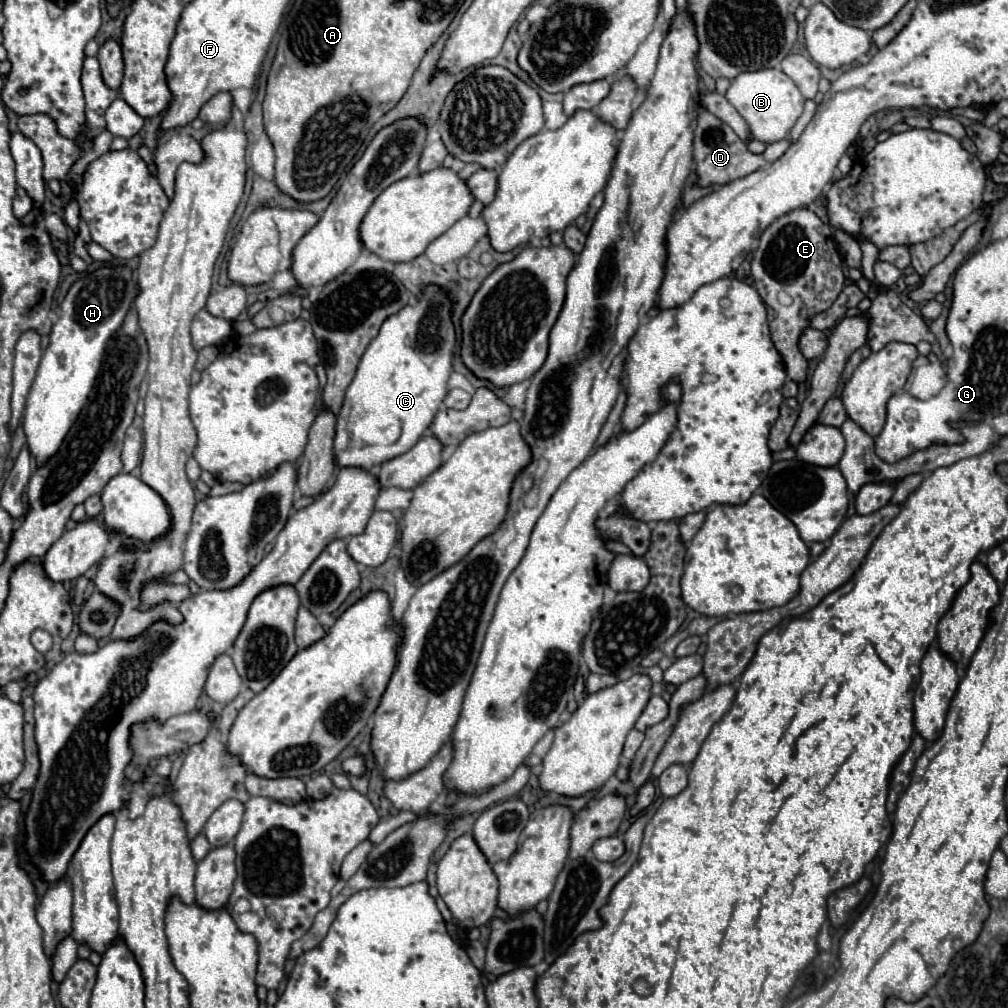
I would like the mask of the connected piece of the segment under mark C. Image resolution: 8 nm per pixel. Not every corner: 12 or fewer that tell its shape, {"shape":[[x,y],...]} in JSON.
{"shape":[[441,287],[391,315],[335,427],[335,465],[409,451],[447,395]]}

